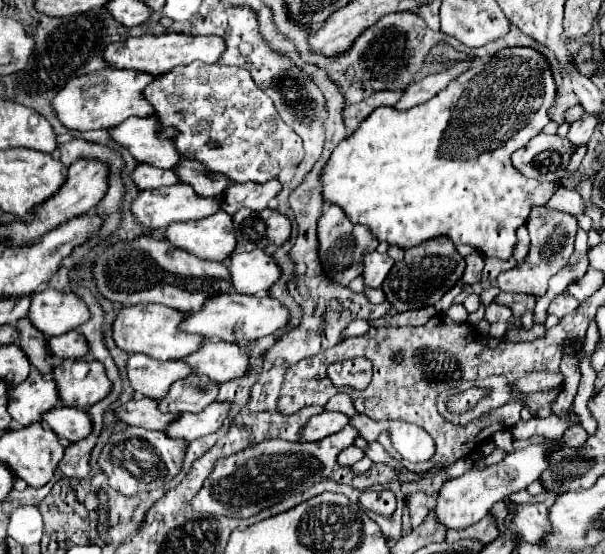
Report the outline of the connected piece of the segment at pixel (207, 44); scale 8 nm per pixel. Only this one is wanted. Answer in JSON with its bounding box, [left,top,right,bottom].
[104,33,224,77]

